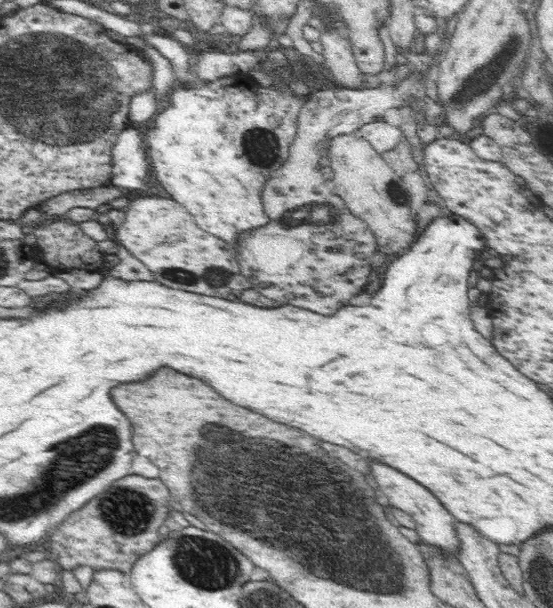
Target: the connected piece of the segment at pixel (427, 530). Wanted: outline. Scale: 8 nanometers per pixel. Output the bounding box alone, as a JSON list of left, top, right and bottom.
[371,461,459,557]

